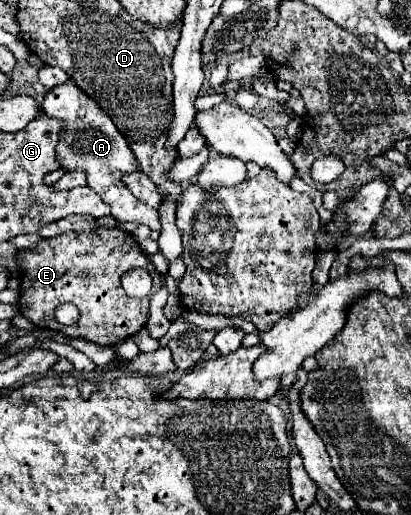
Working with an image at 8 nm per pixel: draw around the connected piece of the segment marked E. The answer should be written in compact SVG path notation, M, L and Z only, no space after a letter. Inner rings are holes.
M96 229L90 233L64 233L54 239L44 239L34 251L22 251L24 273L20 277L20 311L36 327L58 331L66 337L82 337L98 345L118 345L136 335L148 321L150 295L136 299L126 295L120 285L124 271L142 267L154 277L154 287L162 287L152 261L140 251L134 237L122 229ZM60 303L74 303L80 311L80 321L72 327L60 325L54 309Z

